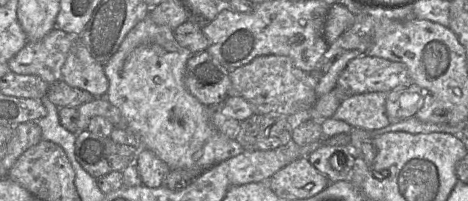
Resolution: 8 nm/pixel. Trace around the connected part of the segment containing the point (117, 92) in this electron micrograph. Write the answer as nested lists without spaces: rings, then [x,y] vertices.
[[[147,16],[128,32],[116,53],[104,65],[109,81],[104,97],[120,110],[128,128],[139,137],[141,146],[153,151],[170,169],[205,171],[244,149],[235,139],[225,136],[211,125],[207,106],[185,88],[184,72],[191,55],[188,49],[177,43],[174,30],[154,23]]]

